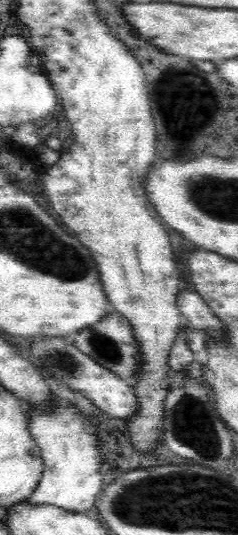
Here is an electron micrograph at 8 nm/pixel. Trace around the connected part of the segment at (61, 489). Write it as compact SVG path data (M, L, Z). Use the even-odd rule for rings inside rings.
M61 402L55 412L34 412L25 408L34 441L45 465L43 478L33 489L30 506L55 506L68 512L83 513L95 506L103 488L101 440L95 430L89 432L89 419L77 407Z

